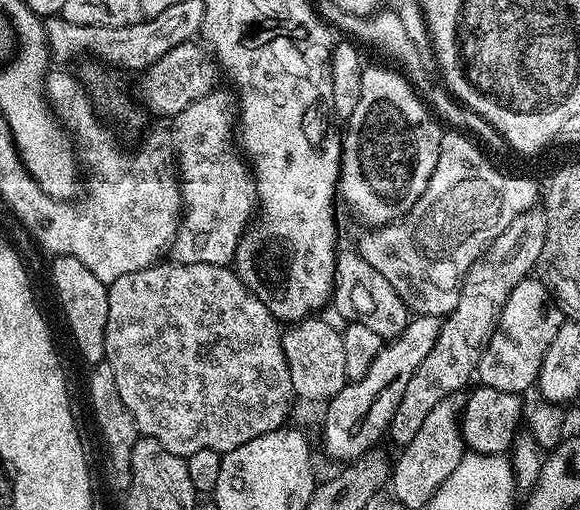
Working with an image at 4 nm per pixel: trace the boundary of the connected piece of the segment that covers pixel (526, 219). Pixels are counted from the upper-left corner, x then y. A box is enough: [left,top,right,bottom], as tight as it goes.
[389,208,547,444]

